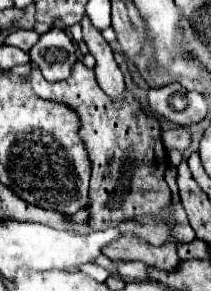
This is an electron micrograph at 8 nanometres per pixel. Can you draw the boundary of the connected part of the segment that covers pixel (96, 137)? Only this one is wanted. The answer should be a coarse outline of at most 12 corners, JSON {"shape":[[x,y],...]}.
{"shape":[[82,61],[36,95],[80,115],[90,161],[90,227],[154,246],[170,227],[158,119],[126,89],[108,97]]}

